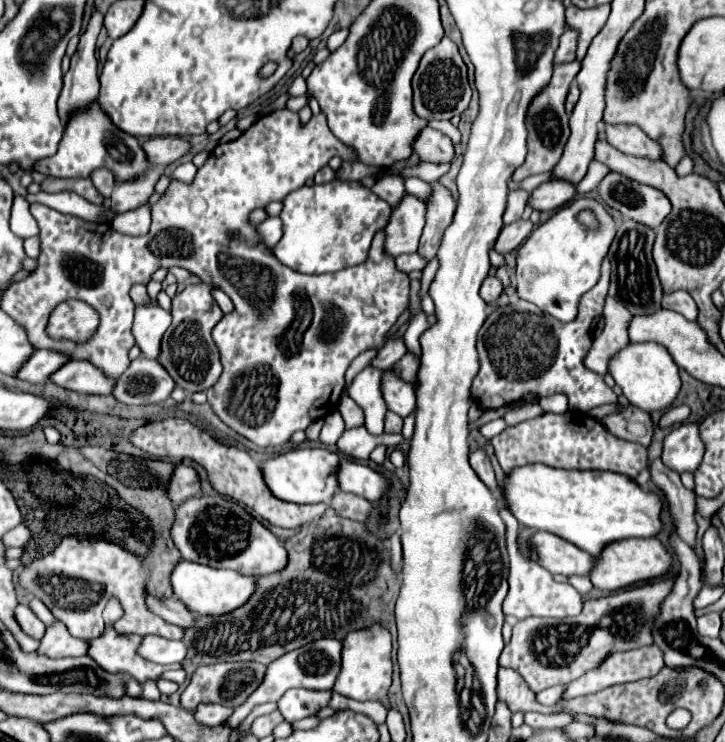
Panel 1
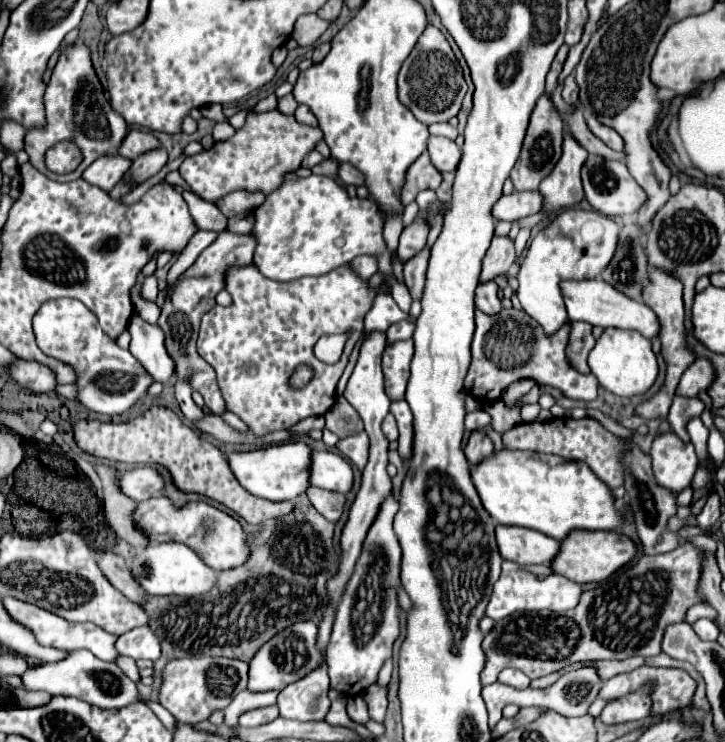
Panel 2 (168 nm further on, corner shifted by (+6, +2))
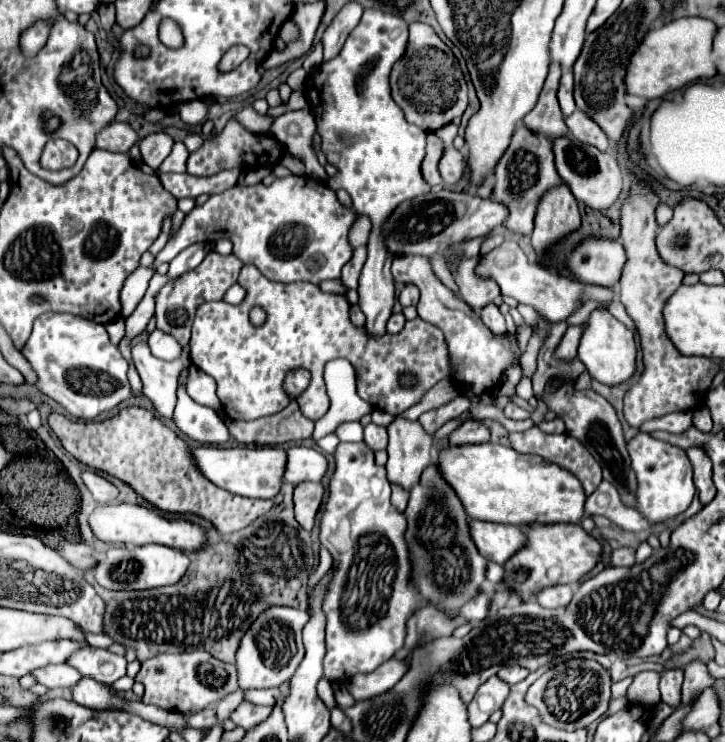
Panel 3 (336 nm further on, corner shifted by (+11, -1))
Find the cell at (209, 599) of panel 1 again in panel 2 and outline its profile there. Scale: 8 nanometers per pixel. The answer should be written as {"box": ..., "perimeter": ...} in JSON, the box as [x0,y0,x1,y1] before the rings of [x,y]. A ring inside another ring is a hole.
{"box":[130,543,218,597],"perimeter":[[[158,543],[148,545],[140,551],[134,561],[130,563],[134,579],[142,585],[146,593],[152,595],[182,595],[182,597],[196,597],[208,593],[214,585],[218,585],[218,573],[204,565],[204,561],[186,545],[182,543]]]}

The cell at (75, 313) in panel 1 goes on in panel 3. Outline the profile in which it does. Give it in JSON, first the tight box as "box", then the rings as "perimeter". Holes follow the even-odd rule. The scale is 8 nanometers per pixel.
{"box":[21,312,131,420],"perimeter":[[[47,312],[35,320],[33,332],[25,348],[21,348],[21,354],[37,374],[35,388],[53,398],[75,418],[93,420],[131,396],[127,362],[119,348],[111,344],[105,326],[93,320]]]}

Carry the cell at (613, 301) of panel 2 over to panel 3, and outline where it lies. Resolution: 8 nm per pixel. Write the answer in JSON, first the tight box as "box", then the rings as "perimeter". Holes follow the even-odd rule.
{"box":[477,240,615,322],"perimeter":[[[505,240],[501,246],[497,246],[495,250],[491,250],[489,254],[481,254],[479,264],[477,264],[477,276],[495,280],[499,284],[503,296],[511,296],[511,298],[515,298],[521,304],[533,306],[539,314],[543,314],[551,322],[567,320],[567,316],[571,316],[577,308],[581,308],[581,304],[587,298],[597,300],[599,306],[605,308],[607,302],[613,300],[613,294],[615,294],[611,288],[583,284],[583,282],[571,280],[567,276],[559,276],[557,272],[549,272],[543,266],[529,264],[527,256],[519,248],[519,244],[513,242],[513,240]]]}

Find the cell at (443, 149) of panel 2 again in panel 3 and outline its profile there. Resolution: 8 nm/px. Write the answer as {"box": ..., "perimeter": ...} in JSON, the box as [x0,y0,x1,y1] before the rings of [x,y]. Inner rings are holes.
{"box":[439,146,465,186],"perimeter":[[[453,146],[445,148],[443,158],[439,162],[439,172],[441,172],[443,184],[447,184],[447,186],[457,184],[465,174],[465,154],[455,150]]]}

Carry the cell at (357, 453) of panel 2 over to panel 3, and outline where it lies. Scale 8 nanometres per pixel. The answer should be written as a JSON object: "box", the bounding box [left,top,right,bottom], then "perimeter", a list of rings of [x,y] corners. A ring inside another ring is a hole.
{"box":[319,442,429,682],"perimeter":[[[365,442],[339,444],[335,452],[335,470],[319,520],[319,540],[333,556],[333,578],[321,606],[327,622],[323,672],[331,682],[347,682],[351,676],[373,672],[389,660],[403,648],[407,620],[429,604],[429,600],[419,594],[411,576],[413,560],[405,542],[407,520],[393,508],[389,498],[391,484],[386,469],[375,464],[374,453]],[[363,536],[369,538],[367,546],[359,544]]]}

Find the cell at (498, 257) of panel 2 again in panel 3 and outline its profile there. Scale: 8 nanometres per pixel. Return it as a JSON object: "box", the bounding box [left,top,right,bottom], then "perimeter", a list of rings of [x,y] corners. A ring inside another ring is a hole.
{"box":[455,256,499,312],"perimeter":[[[477,256],[463,260],[457,268],[457,276],[455,282],[459,286],[461,298],[475,310],[479,312],[481,308],[485,308],[485,304],[493,302],[499,296],[499,286],[491,280],[491,278],[481,278],[475,274],[475,266],[477,266]]]}

